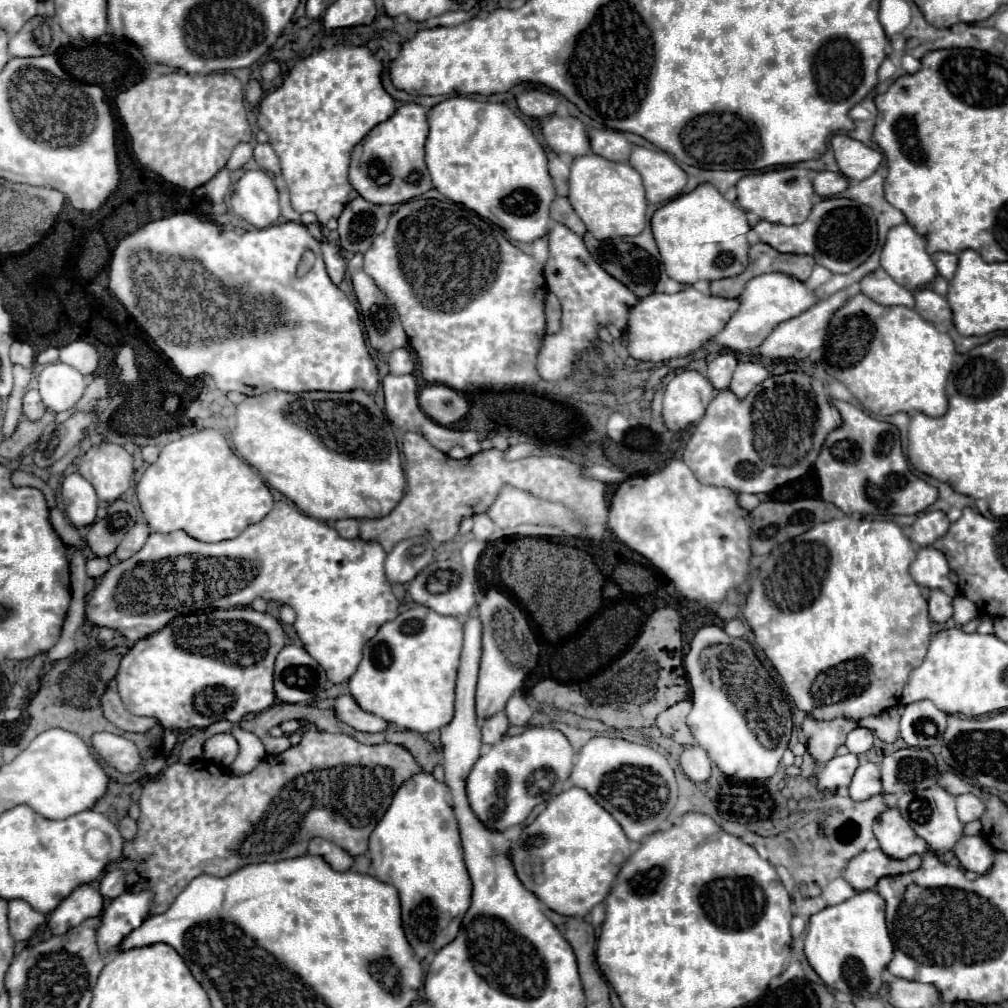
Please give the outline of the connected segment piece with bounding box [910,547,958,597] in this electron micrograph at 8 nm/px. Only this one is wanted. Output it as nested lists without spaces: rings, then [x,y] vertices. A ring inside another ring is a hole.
[[[922,547],[916,553],[914,563],[910,565],[910,575],[914,577],[914,581],[918,585],[924,585],[928,589],[942,589],[948,595],[956,595],[958,589],[954,583],[950,583],[948,579],[948,563],[942,551],[934,549],[934,547]]]

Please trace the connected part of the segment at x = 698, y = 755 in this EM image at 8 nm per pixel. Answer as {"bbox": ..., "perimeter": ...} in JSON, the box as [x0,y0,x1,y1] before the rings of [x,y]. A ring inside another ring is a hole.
{"bbox":[680,747,712,781],"perimeter":[[[686,747],[680,755],[680,767],[692,781],[706,781],[710,777],[712,761],[700,747]]]}

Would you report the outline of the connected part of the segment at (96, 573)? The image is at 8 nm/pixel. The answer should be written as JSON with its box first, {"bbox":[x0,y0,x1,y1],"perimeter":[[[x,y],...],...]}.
{"bbox":[86,557,110,579],"perimeter":[[[94,557],[94,559],[90,559],[90,561],[86,563],[86,569],[88,569],[88,575],[90,575],[92,579],[98,579],[98,577],[102,577],[102,575],[110,569],[110,563],[108,563],[108,559]]]}

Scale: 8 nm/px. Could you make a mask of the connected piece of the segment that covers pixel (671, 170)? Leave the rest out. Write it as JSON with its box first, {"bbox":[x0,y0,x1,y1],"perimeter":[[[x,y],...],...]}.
{"bbox":[628,147,686,203],"perimeter":[[[634,147],[628,161],[644,181],[646,199],[650,203],[664,203],[682,193],[686,185],[686,173],[680,165],[664,151],[646,147]]]}

